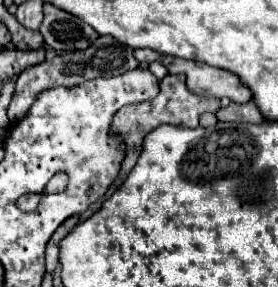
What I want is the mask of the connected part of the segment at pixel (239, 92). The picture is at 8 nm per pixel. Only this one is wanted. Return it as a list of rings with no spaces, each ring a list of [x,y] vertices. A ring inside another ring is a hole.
[[[149,48],[135,50],[135,56],[139,62],[147,62],[147,64],[163,62],[165,68],[169,70],[169,74],[185,74],[189,92],[193,92],[197,96],[215,96],[215,98],[227,96],[233,102],[251,100],[249,88],[243,86],[241,80],[227,70],[213,68],[213,66],[209,66],[205,62],[197,62],[197,60],[183,60],[183,58],[159,54]]]

